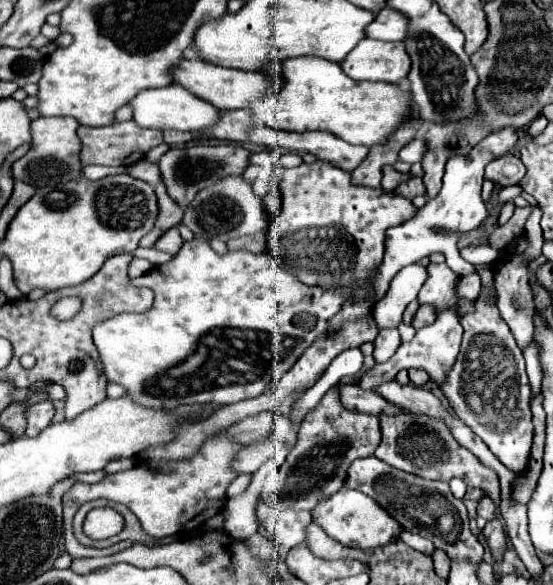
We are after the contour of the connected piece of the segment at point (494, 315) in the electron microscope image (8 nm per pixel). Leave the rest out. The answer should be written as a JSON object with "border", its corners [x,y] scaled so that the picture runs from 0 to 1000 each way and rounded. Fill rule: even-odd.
{"border":[[[868,504],[857,535],[832,545],[839,579],[821,631],[796,658],[821,706],[882,761],[882,768],[922,802],[951,802],[962,764],[958,658],[948,627],[948,607],[933,590],[922,559],[904,542],[897,521],[875,518]]]}

